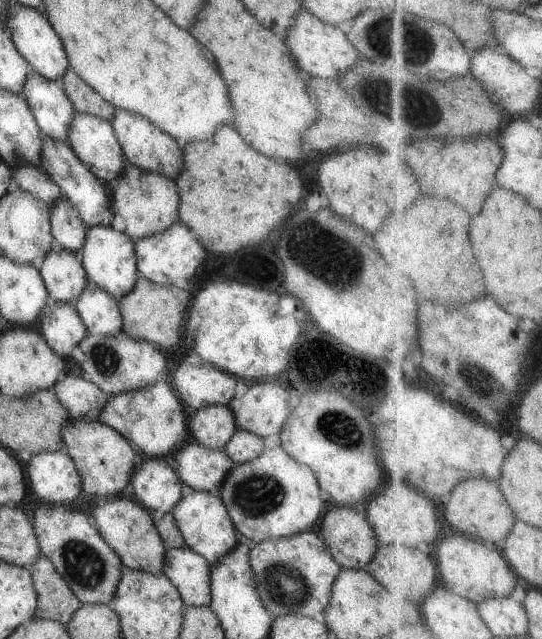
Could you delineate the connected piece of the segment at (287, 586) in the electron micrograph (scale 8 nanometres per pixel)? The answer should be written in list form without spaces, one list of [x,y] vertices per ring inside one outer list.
[[[312,530],[259,542],[249,551],[249,559],[257,593],[275,617],[303,615],[321,618],[323,611],[329,607],[335,577],[342,570],[322,538]]]

